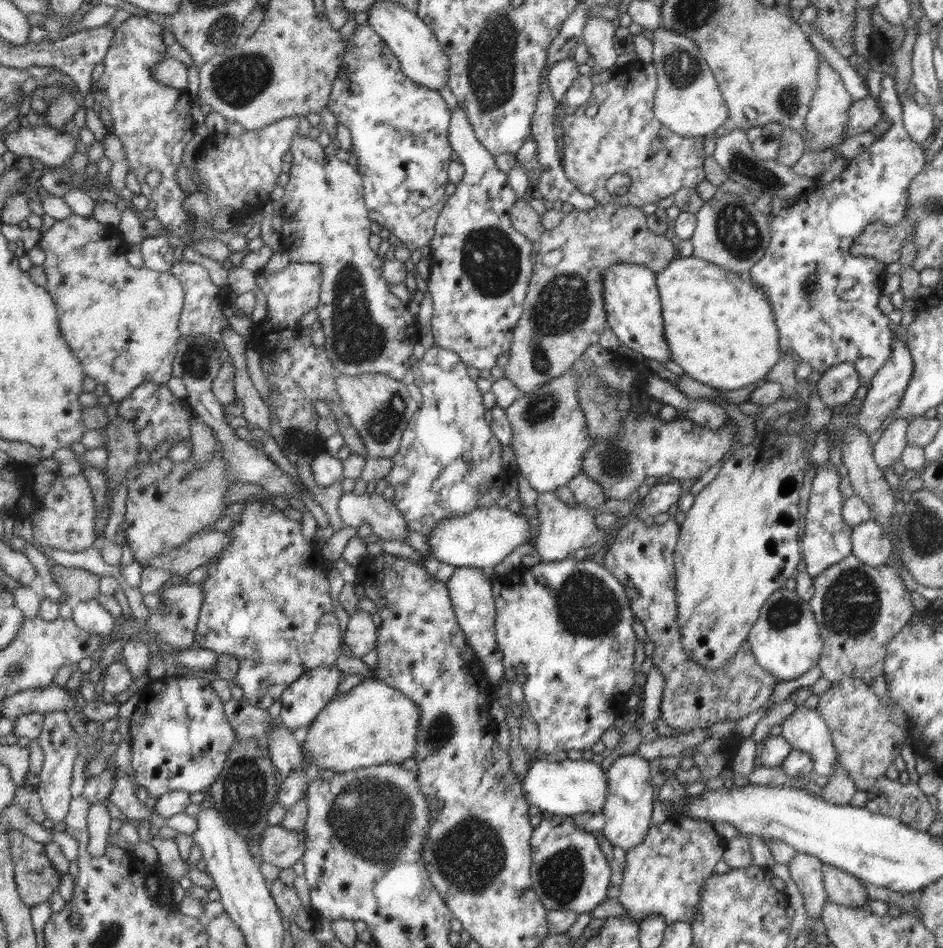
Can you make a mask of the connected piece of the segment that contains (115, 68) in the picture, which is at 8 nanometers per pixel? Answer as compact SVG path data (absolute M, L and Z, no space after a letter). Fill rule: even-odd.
M143 13L133 14L129 18L126 18L115 29L107 55L104 56L102 62L104 72L98 78L98 82L95 83L93 96L94 101L98 102L101 107L104 107L110 113L112 127L109 129L109 132L116 135L122 143L129 171L132 171L138 179L138 182L140 182L142 186L141 192L149 201L156 203L154 216L164 227L172 230L174 235L187 239L193 232L189 231L189 212L184 210L182 205L182 201L188 194L180 189L176 177L176 170L182 164L184 149L192 140L197 125L189 109L193 105L189 94L185 90L180 91L176 88L170 88L162 85L162 83L158 83L154 75L152 75L151 68L157 65L157 62L160 62L163 58L170 57L166 53L168 41L169 37L167 32L162 32L162 26L150 21ZM151 170L158 170L162 174L160 183L153 188L149 187L145 181L146 174Z

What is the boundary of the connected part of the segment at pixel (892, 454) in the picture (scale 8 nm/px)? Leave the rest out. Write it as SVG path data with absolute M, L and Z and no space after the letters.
M896 418L882 430L881 437L873 445L873 459L881 471L891 468L907 445L908 418Z

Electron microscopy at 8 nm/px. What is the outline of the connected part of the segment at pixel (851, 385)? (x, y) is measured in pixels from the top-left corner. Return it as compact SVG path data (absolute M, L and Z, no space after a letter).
M841 363L821 373L821 378L816 382L815 387L824 404L832 410L847 405L854 398L861 384L854 366L850 363Z

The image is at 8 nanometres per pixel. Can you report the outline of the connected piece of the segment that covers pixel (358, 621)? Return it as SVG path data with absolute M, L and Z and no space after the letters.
M358 609L357 611L350 616L350 621L348 622L348 628L346 630L346 640L345 643L349 647L348 653L351 649L351 656L355 657L357 660L362 659L365 654L368 654L372 648L375 648L377 638L378 628L376 624L374 624L374 620L371 618L371 614L366 611L361 611Z

